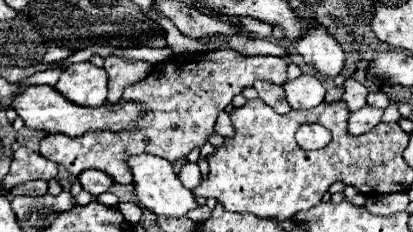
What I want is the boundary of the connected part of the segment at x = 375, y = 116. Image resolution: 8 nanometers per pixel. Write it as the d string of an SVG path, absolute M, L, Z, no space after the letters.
M362 106L360 110L352 112L350 120L348 120L348 132L358 136L364 134L368 130L372 130L380 120L382 120L382 108L374 108L374 106Z

